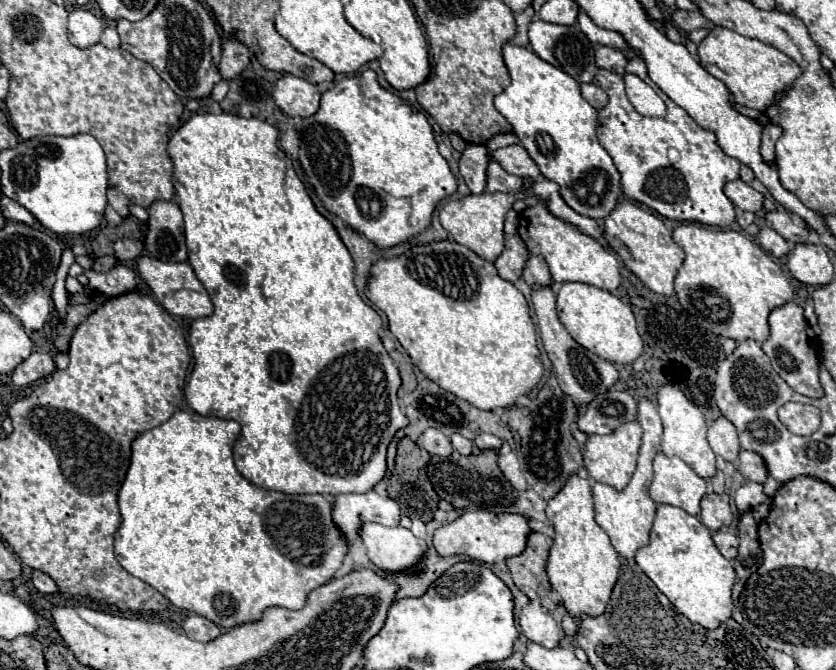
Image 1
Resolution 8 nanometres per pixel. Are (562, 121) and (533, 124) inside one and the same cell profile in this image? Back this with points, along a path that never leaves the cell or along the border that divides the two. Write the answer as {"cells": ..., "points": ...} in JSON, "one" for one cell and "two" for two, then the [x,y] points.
{"cells":"one","points":[[560,127]]}

